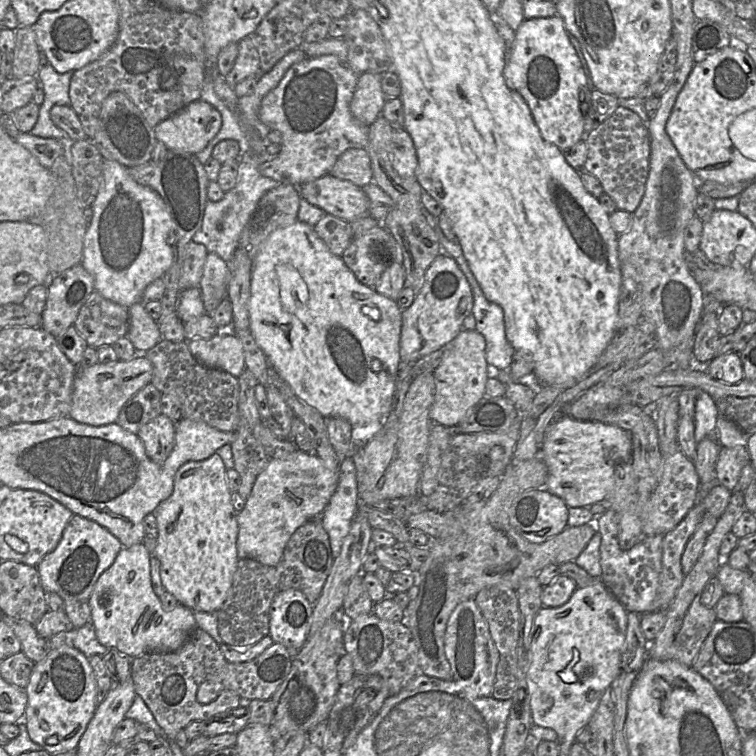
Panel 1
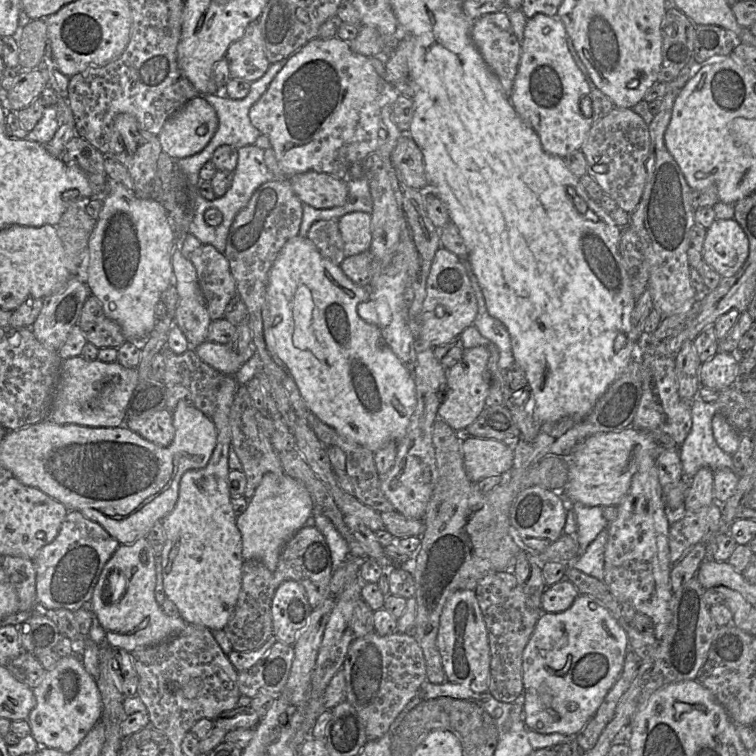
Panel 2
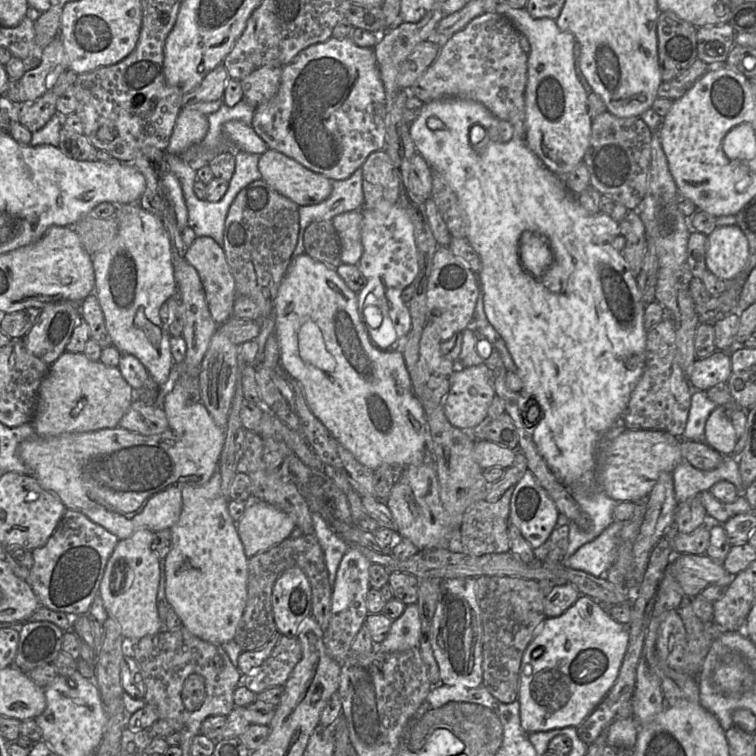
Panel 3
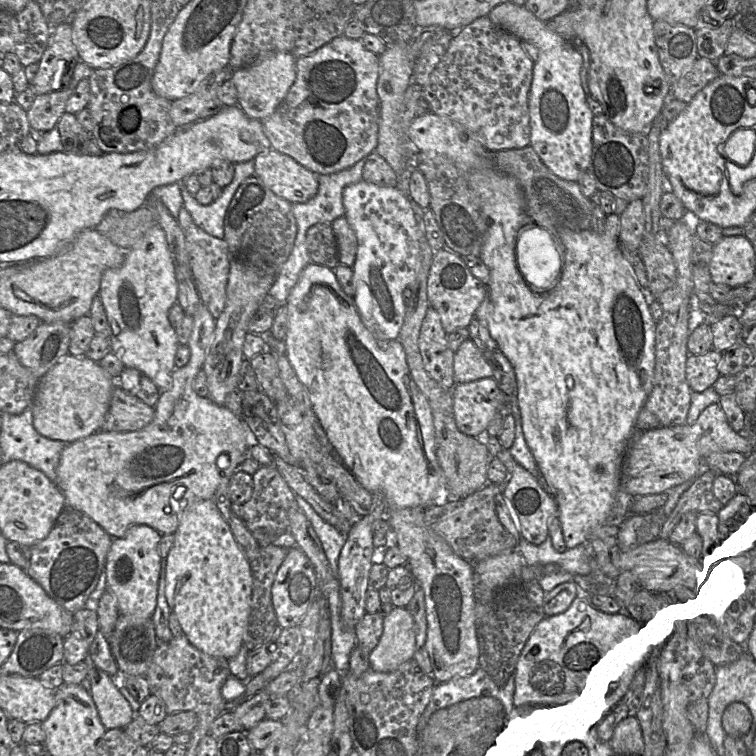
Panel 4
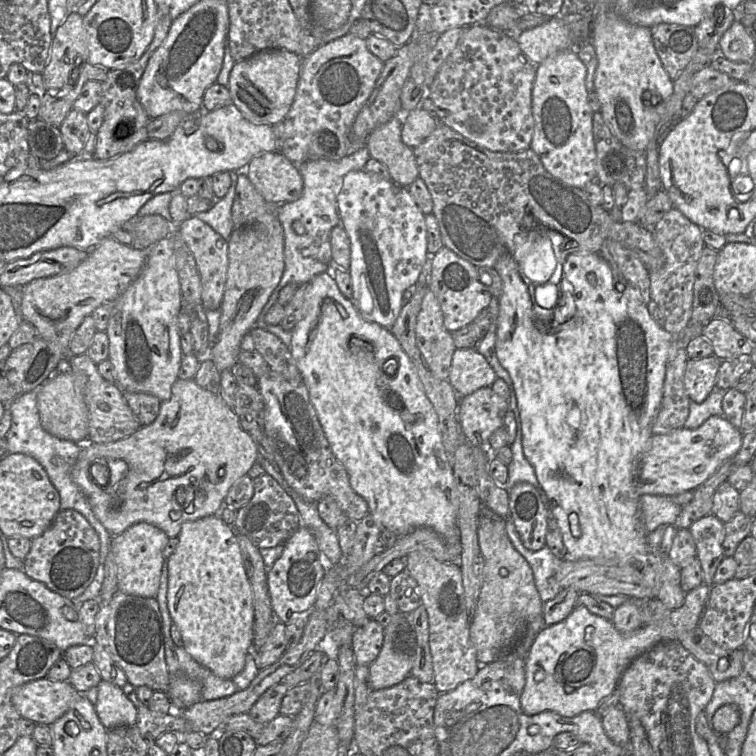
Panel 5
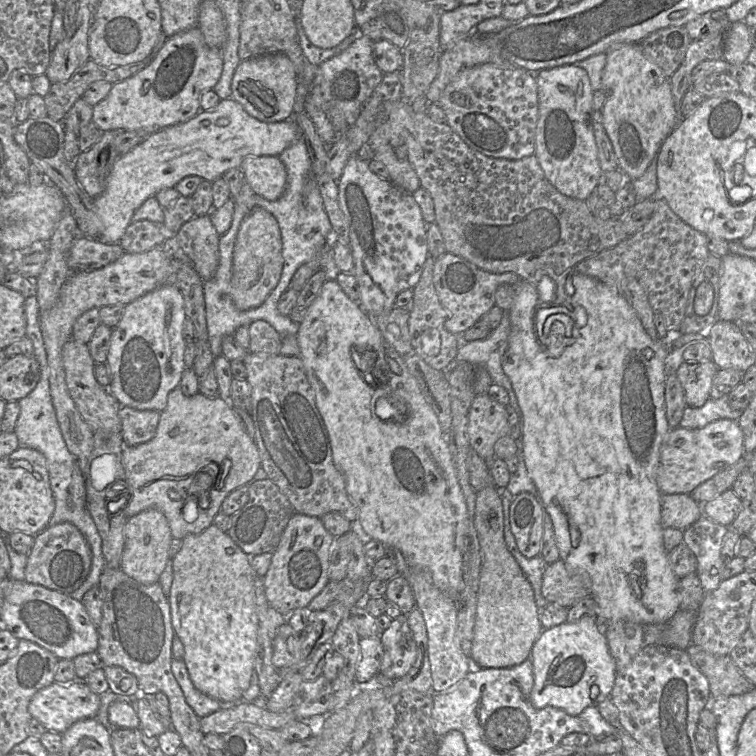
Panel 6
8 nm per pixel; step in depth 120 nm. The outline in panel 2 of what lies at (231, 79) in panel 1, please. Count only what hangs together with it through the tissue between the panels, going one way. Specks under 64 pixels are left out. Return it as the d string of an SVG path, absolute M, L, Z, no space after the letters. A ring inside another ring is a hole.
M258 19L251 22L244 35L230 45L226 53L231 79L254 82L268 70L270 62L265 54L264 39Z

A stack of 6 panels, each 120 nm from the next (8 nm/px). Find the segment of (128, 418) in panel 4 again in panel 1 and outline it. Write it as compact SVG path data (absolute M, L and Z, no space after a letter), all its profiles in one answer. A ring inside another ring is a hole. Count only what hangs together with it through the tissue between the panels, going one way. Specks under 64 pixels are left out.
M160 414L144 424L138 431L147 456L162 465L175 445L175 426L167 416Z

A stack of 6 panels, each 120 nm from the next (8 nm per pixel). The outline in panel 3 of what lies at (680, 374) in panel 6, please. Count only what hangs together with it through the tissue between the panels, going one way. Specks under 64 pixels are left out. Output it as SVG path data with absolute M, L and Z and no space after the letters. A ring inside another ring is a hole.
M716 350L707 358L697 358L691 367L688 381L694 391L707 391L727 383L732 374L729 351Z

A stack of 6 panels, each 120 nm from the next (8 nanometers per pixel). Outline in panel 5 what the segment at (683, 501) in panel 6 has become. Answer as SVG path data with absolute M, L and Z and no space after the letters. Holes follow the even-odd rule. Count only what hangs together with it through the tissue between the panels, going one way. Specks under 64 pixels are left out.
M644 494L639 498L640 517L646 532L663 524L674 524L682 506L664 495Z

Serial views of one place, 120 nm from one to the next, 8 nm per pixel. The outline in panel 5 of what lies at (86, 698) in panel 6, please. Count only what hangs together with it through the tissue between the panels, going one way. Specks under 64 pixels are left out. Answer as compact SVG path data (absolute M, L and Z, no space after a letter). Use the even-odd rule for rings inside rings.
M45 677L15 688L12 704L22 718L50 726L73 707L80 694L68 681Z

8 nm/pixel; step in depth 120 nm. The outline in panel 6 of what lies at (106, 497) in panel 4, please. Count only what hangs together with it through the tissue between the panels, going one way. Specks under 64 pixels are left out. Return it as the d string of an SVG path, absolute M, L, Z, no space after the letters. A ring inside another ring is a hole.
M177 387L168 394L167 406L160 412L155 436L136 446L125 445L121 453L121 464L130 494L120 497L116 503L110 501L109 512L118 514L124 510L126 517L131 518L146 509L156 509L166 517L172 537L182 540L189 534L203 532L213 524L224 499L235 489L252 482L261 468L261 458L255 441L247 434L229 401L220 397L208 397L200 392L186 396ZM225 459L231 461L230 470L225 479L220 480L222 470L208 490L209 506L207 509L198 506L196 520L186 521L184 510L187 503L196 500L195 497L188 497L188 489L196 474L212 462L220 465L221 470Z

